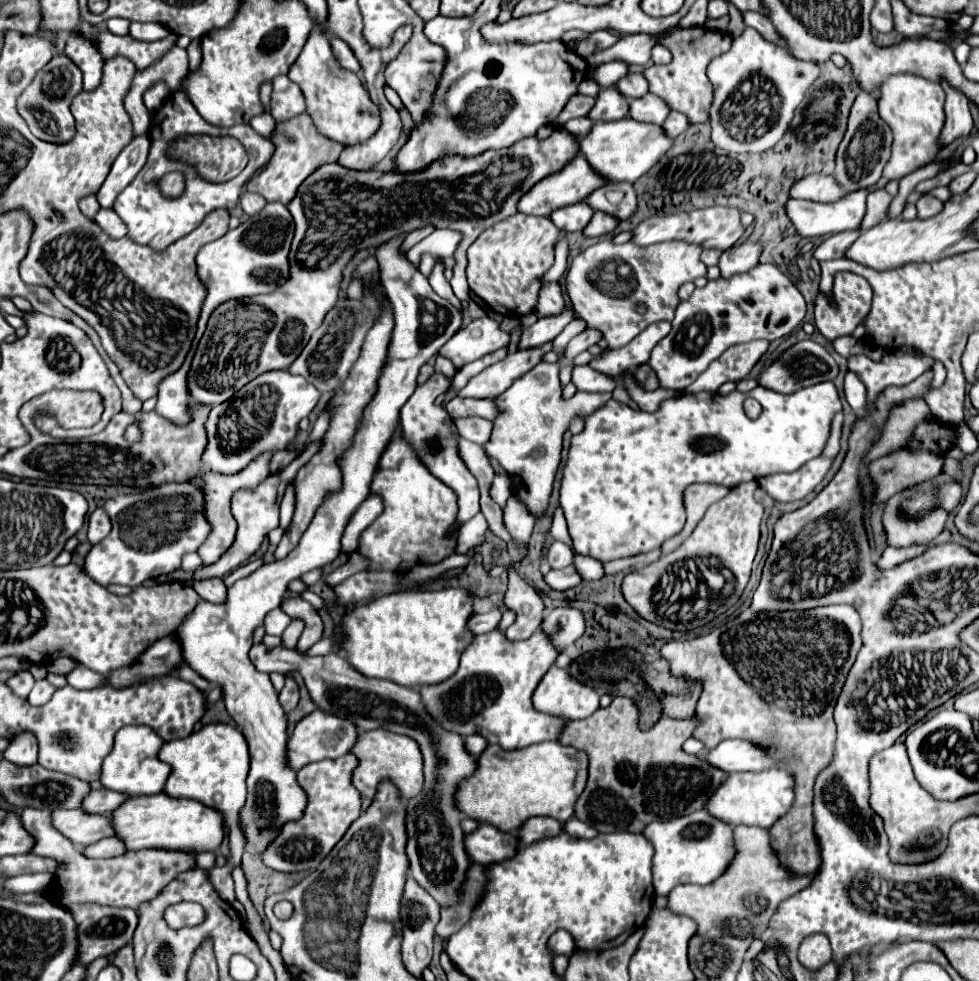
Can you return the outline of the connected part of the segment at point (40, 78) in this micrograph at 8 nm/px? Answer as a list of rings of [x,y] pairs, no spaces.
[[[66,55],[62,57],[54,57],[54,61],[46,63],[38,75],[34,77],[34,81],[30,83],[30,87],[20,95],[18,99],[18,111],[24,117],[24,121],[28,123],[32,133],[50,133],[54,141],[68,141],[70,133],[76,131],[74,127],[74,117],[70,113],[70,103],[72,99],[82,91],[82,73],[80,69],[68,61]]]

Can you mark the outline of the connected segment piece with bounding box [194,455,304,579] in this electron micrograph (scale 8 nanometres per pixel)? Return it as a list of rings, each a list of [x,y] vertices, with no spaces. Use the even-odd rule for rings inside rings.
[[[302,455],[298,459],[294,459],[288,467],[284,467],[278,473],[270,473],[268,479],[264,479],[264,483],[260,483],[260,487],[254,489],[240,489],[232,495],[232,515],[238,523],[238,533],[236,533],[236,541],[232,543],[232,547],[212,565],[200,569],[196,573],[194,579],[206,579],[206,577],[222,577],[228,571],[240,567],[242,563],[246,563],[262,545],[262,541],[266,539],[266,535],[278,527],[278,509],[280,509],[280,501],[284,497],[284,489],[292,483],[292,479],[296,477],[298,469],[304,465]]]

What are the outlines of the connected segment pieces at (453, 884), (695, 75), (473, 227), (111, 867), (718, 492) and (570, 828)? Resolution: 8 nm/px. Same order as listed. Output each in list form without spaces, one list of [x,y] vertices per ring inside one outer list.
[[[258,643],[252,645],[250,659],[262,673],[288,673],[294,669],[300,671],[316,707],[324,713],[352,721],[358,731],[388,729],[398,735],[408,735],[420,745],[420,751],[424,755],[424,789],[412,799],[408,843],[410,875],[442,907],[458,903],[458,887],[466,877],[470,859],[462,845],[464,831],[460,829],[460,821],[464,819],[464,815],[454,805],[454,793],[458,783],[476,771],[476,757],[466,751],[464,737],[444,731],[424,709],[420,693],[416,689],[400,687],[392,681],[364,677],[334,651],[326,657],[302,657],[298,651],[290,651],[284,647],[268,649],[266,645]]]
[[[692,27],[692,29],[672,31],[672,35],[666,35],[662,39],[662,45],[670,47],[672,63],[648,67],[642,71],[644,79],[650,85],[648,91],[652,95],[660,95],[660,99],[664,99],[664,103],[668,103],[670,111],[680,111],[682,115],[686,115],[690,125],[708,121],[708,109],[712,103],[712,85],[706,77],[706,67],[714,57],[718,57],[730,49],[732,37],[728,33],[712,31],[706,27]]]
[[[554,129],[554,133],[542,141],[538,137],[528,137],[504,151],[488,151],[472,159],[448,157],[412,175],[400,175],[394,171],[380,173],[374,169],[350,171],[350,169],[340,167],[338,163],[320,167],[302,183],[296,197],[288,203],[288,211],[292,213],[294,223],[296,223],[296,233],[294,233],[292,247],[288,253],[290,267],[292,267],[288,283],[282,283],[274,293],[256,295],[248,299],[232,299],[216,307],[216,311],[208,319],[208,327],[198,343],[198,349],[194,353],[194,359],[188,371],[190,401],[204,403],[204,405],[218,405],[218,403],[228,401],[238,389],[242,389],[246,383],[256,379],[260,373],[266,373],[272,369],[288,369],[294,363],[294,359],[300,355],[304,345],[308,343],[310,335],[322,325],[324,315],[330,311],[332,305],[336,305],[342,269],[346,267],[350,257],[360,249],[368,249],[370,245],[374,247],[382,245],[394,235],[408,233],[424,225],[434,225],[436,229],[446,227],[446,229],[460,231],[464,239],[454,253],[456,265],[452,269],[453,277],[450,285],[454,295],[460,301],[468,301],[470,287],[466,281],[466,249],[476,241],[476,237],[484,229],[514,215],[518,211],[516,205],[520,197],[528,193],[530,187],[536,185],[540,179],[552,175],[554,171],[560,171],[568,161],[574,159],[576,153],[578,153],[578,141],[568,131]]]
[[[24,809],[22,811],[22,823],[24,829],[36,837],[34,855],[44,855],[50,859],[56,859],[60,865],[60,871],[56,871],[54,887],[48,889],[48,897],[56,903],[62,903],[62,907],[70,907],[72,903],[100,903],[100,905],[112,905],[112,907],[130,907],[138,911],[138,907],[146,901],[152,901],[160,891],[178,877],[178,873],[188,871],[196,865],[196,855],[188,855],[186,851],[158,851],[158,849],[140,849],[140,851],[128,851],[120,857],[110,859],[88,859],[64,835],[60,835],[50,825],[50,811],[42,809]]]
[[[710,483],[710,485],[690,485],[690,487],[686,489],[686,515],[688,515],[688,519],[686,519],[686,525],[684,525],[684,529],[680,531],[680,535],[674,539],[674,549],[678,547],[678,543],[680,543],[684,537],[688,537],[688,535],[694,531],[694,527],[698,525],[698,521],[704,517],[706,509],[708,509],[712,503],[720,501],[728,491],[730,491],[728,487],[712,485],[712,483]]]
[[[574,817],[564,823],[564,833],[572,835],[572,837],[580,837],[580,839],[592,839],[592,837],[598,835],[596,829],[592,829],[590,825],[586,825],[586,823],[582,823],[582,821],[574,819]]]

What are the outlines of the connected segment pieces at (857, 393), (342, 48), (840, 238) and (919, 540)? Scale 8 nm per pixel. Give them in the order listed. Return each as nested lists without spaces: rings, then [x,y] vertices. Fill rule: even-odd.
[[[848,371],[844,377],[844,397],[856,415],[860,415],[860,411],[866,409],[866,387],[860,381],[860,377],[852,371]]]
[[[330,37],[330,45],[332,45],[332,51],[334,51],[334,55],[336,55],[336,59],[340,61],[342,67],[346,67],[350,71],[358,71],[360,69],[360,63],[354,57],[352,49],[348,47],[348,43],[344,43],[340,37]]]
[[[844,231],[828,237],[816,251],[814,257],[818,261],[828,261],[828,259],[842,259],[844,253],[850,249],[850,245],[856,241],[860,233],[858,231]]]
[[[902,493],[890,497],[884,503],[882,513],[882,525],[886,533],[886,543],[890,547],[912,547],[912,545],[930,545],[942,531],[948,515],[940,509],[930,511],[918,521],[906,521],[898,515],[896,509],[900,509]]]

